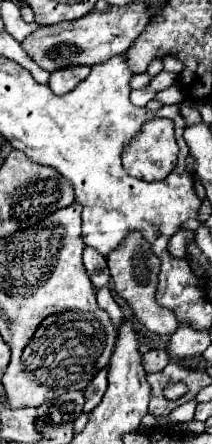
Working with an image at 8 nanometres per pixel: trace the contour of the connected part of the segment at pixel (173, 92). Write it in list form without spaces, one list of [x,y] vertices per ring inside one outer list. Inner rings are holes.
[[[172,86],[160,93],[156,94],[155,99],[158,99],[163,105],[173,105],[182,103],[185,98],[184,91],[178,86]]]

